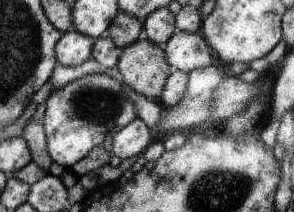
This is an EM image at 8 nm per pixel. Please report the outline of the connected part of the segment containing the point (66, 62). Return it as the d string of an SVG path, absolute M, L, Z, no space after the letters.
M76 30L62 34L61 40L57 42L59 64L67 67L84 64L90 58L90 50L93 50L95 40Z

